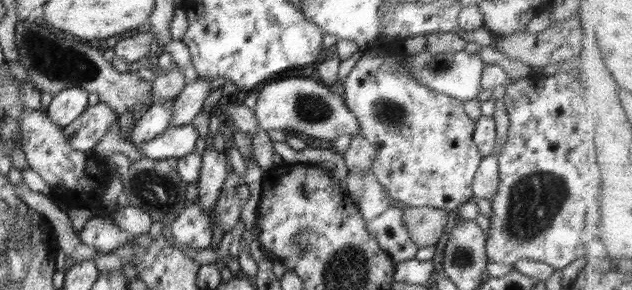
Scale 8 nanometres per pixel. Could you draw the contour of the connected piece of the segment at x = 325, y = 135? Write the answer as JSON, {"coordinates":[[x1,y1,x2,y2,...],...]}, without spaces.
{"coordinates":[[316,76,307,77,287,77,281,81,271,81,271,83,263,83,258,89,259,97,257,98,257,106,254,114,258,125,266,132,271,129,281,129,286,133,300,135,304,138,313,138,315,141,334,141,338,136,349,134,351,136,360,135,360,127,354,113,343,103,342,95,339,89,334,90,332,87,325,85]]}

